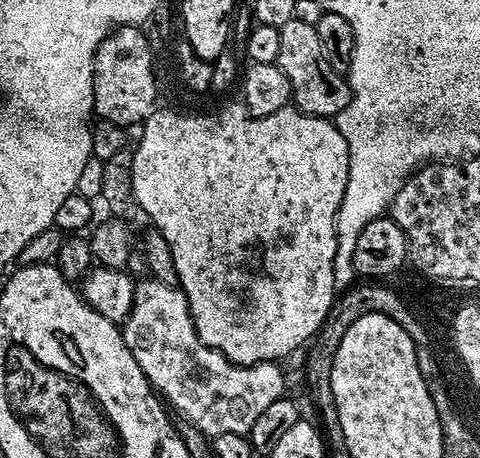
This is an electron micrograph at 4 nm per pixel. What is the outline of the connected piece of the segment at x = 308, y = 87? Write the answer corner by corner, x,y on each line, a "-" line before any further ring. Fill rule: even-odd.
293,19
280,26
279,31
276,64
284,72
286,79
290,79
291,104
300,112
309,113
311,117
336,118
344,110
346,103
350,103
352,92
347,76
330,67
330,59
326,59
326,55
322,53
316,26

